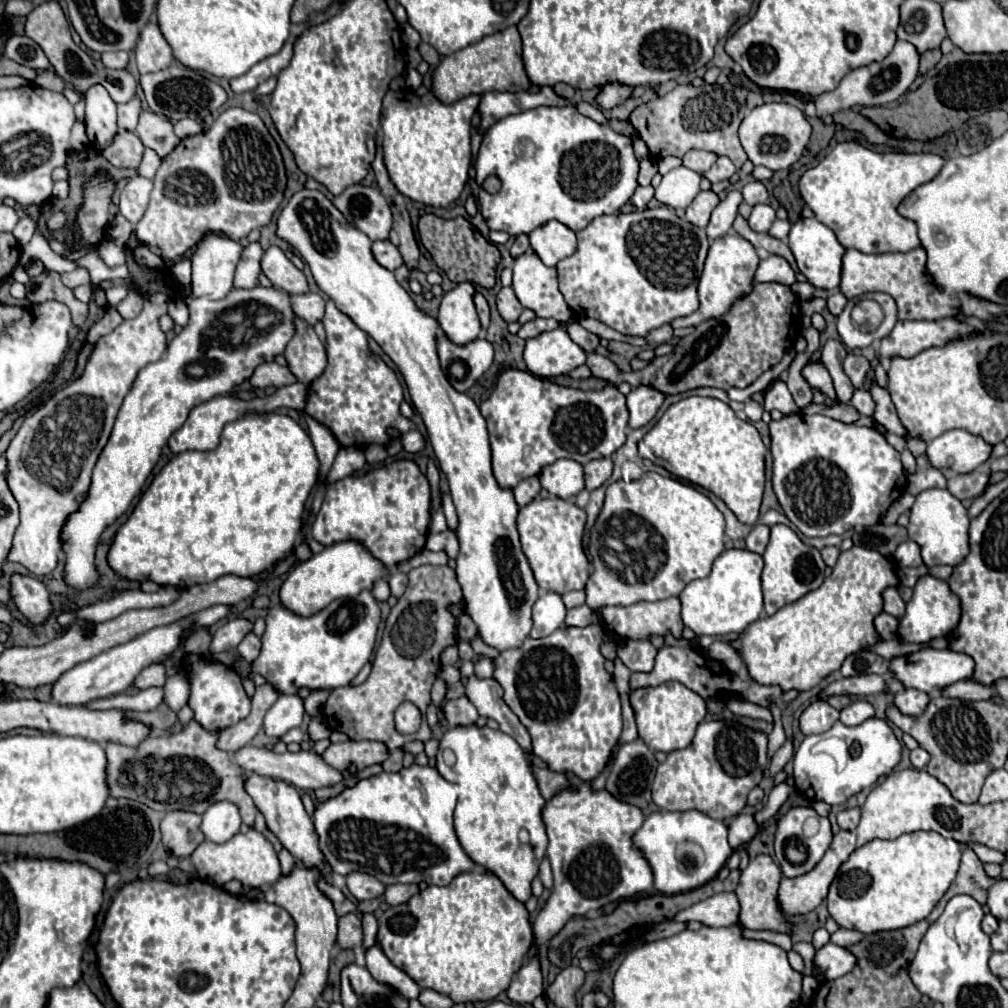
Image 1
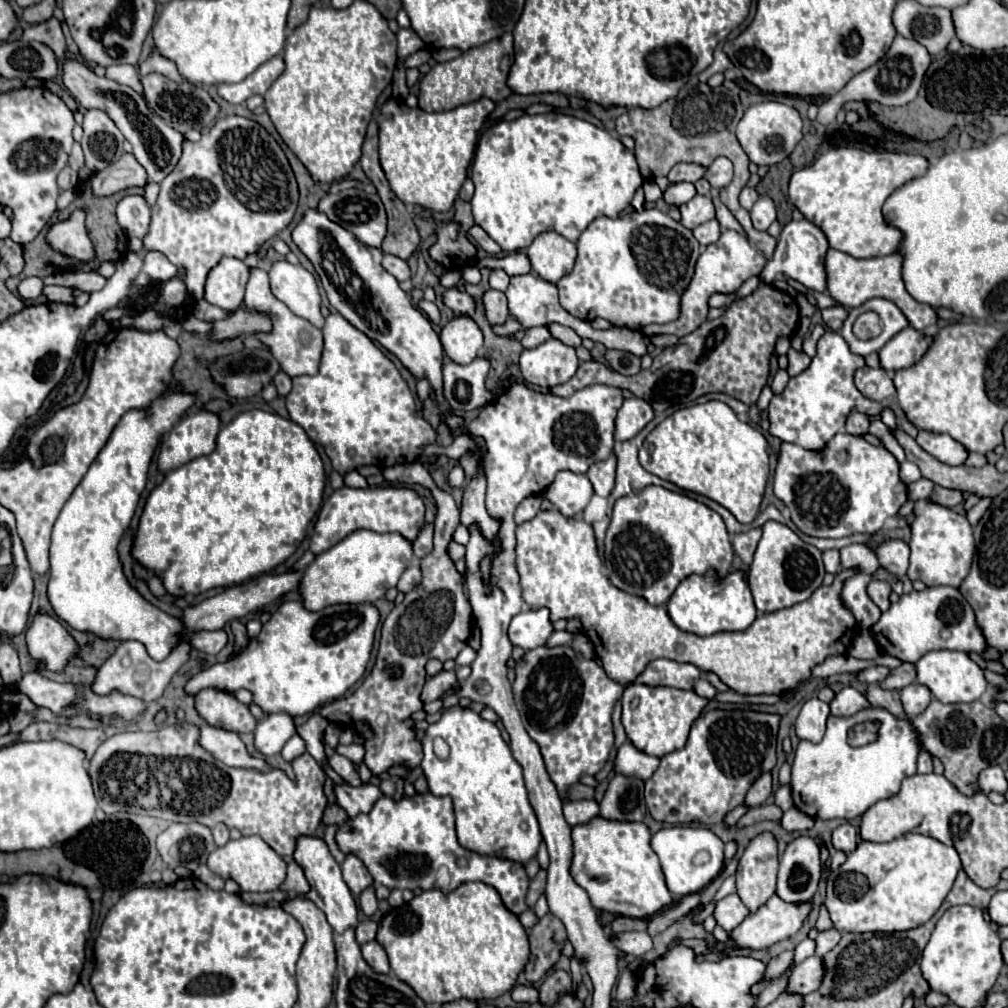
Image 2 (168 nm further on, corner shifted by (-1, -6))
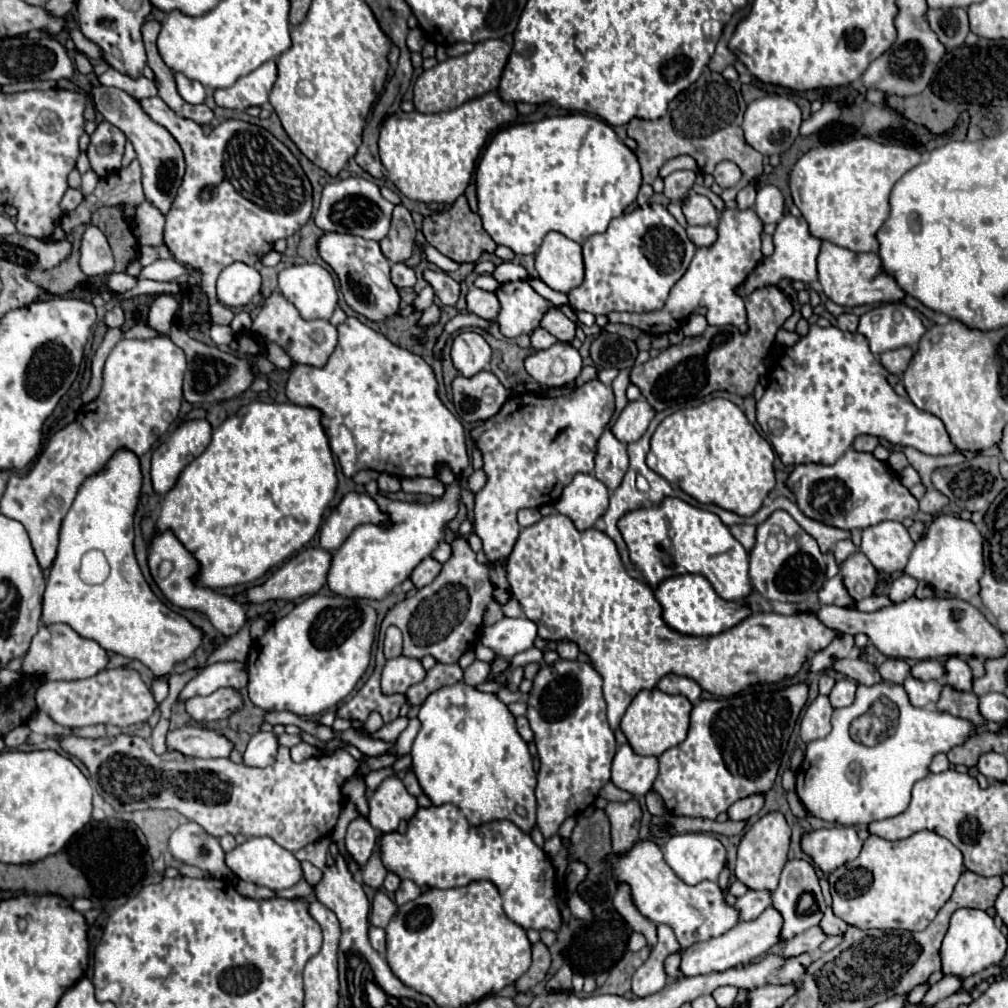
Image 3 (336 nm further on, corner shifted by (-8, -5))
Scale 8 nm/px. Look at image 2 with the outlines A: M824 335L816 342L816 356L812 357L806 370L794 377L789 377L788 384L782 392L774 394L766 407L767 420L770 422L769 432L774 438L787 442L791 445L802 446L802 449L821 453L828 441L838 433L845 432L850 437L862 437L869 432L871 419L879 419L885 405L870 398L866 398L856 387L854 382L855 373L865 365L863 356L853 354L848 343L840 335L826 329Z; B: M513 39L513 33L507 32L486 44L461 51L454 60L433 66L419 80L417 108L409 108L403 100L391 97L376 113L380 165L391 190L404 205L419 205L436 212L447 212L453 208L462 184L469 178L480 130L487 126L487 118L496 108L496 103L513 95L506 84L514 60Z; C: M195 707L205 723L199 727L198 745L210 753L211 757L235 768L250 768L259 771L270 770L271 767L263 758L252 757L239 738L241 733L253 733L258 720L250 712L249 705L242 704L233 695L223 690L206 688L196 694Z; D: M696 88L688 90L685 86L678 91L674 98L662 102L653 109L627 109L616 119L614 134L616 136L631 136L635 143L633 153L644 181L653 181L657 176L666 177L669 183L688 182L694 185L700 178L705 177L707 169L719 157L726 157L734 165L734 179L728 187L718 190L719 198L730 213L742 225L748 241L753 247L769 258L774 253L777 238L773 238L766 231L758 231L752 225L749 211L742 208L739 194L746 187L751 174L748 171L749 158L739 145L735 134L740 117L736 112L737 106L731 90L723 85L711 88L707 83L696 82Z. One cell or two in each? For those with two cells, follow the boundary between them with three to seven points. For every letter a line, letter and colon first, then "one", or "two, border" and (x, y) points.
A: two, border (870, 419), (864, 413), (853, 412), (845, 421), (844, 431)
B: two, border (495, 103), (489, 97), (481, 97), (444, 111), (426, 111), (419, 107), (417, 108)
C: two, border (205, 723), (230, 729), (238, 734)
D: two, border (707, 168), (690, 162), (680, 162), (676, 163), (664, 176)

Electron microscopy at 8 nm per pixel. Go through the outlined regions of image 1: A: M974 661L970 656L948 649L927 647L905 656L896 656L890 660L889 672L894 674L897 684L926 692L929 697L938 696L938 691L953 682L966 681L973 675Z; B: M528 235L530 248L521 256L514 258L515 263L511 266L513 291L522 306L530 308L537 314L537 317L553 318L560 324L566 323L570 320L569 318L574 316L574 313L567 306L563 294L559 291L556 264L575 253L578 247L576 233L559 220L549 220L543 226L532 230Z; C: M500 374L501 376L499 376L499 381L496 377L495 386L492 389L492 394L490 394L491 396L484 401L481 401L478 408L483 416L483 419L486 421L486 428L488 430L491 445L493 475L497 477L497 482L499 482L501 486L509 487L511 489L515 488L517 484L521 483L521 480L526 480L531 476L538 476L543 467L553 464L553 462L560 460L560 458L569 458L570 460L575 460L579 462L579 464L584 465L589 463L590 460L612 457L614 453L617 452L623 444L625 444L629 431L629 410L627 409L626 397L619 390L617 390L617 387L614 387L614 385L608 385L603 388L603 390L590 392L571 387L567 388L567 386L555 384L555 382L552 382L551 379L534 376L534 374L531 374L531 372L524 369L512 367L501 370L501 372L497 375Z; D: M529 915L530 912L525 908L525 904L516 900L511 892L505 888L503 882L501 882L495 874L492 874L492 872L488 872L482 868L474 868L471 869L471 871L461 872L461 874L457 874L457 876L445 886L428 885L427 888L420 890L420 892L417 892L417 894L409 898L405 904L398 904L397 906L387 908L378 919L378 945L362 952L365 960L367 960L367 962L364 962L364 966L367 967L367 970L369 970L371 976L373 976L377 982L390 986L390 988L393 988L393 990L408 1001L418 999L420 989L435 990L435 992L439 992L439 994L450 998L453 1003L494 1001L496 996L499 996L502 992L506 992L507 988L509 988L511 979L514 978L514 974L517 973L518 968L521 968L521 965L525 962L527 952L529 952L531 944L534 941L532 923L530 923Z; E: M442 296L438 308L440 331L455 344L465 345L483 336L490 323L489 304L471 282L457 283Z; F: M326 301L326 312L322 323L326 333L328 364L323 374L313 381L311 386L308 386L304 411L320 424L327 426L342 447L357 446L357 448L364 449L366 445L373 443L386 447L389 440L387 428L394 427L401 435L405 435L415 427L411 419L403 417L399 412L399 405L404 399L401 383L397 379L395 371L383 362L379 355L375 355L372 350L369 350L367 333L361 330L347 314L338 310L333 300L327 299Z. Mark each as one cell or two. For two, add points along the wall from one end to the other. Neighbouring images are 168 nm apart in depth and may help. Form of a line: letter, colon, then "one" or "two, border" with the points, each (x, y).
A: one
B: two, border (530, 246), (544, 263), (555, 267)
C: one
D: two, border (378, 945), (384, 955), (420, 988)
E: two, border (476, 292), (473, 296), (473, 302), (480, 327), (483, 331)
F: one

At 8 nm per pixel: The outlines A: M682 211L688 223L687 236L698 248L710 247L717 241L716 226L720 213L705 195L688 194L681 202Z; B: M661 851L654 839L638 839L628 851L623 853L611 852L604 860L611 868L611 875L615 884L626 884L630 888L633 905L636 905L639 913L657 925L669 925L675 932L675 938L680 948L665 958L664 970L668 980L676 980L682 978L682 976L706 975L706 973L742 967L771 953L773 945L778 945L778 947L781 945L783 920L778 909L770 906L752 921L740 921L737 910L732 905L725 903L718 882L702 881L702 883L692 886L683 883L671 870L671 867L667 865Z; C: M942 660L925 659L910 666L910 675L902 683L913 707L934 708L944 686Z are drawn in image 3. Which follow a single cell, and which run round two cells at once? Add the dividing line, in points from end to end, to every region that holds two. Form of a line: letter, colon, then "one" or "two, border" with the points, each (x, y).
A: two, border (688, 226), (703, 224), (715, 226)
B: two, border (739, 921), (718, 936), (691, 944), (682, 953), (679, 967), (682, 975)
C: two, border (910, 675), (921, 680), (933, 679), (943, 683)

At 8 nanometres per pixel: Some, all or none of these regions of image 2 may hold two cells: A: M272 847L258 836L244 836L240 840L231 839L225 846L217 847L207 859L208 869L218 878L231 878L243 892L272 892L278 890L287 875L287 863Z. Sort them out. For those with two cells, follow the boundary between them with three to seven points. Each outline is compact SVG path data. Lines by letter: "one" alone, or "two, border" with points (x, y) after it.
A: one

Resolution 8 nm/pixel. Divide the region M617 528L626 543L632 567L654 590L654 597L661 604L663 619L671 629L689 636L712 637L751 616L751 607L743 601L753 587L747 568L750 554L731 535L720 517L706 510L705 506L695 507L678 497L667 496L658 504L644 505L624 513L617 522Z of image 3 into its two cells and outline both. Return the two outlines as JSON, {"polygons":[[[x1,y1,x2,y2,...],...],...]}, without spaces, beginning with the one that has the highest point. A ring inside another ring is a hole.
{"polygons":[[[667,496,658,504,644,505,634,511,624,513,617,522,617,528,626,543,629,560,637,570,645,584,651,590,665,581,665,578,677,577,682,574,701,574,708,578,709,583,719,597,726,601,743,601,752,591,747,563,750,562,743,545,731,535,729,527,721,521,718,515,706,510,705,506,689,505,678,497]],[[687,573,665,578,665,581,654,589,654,597,657,597,661,604,665,623,671,629,689,636,712,637,735,627,752,614,751,607,744,601,726,601,719,597,708,578,701,574]]]}

